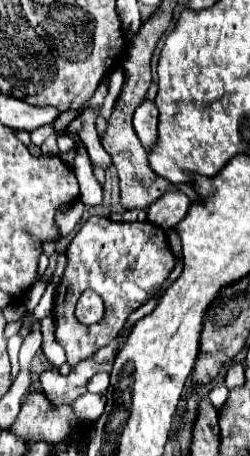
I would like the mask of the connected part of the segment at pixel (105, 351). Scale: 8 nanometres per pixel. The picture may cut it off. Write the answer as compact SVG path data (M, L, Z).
M117 339L111 341L107 347L101 347L95 353L95 357L89 357L87 361L75 365L67 377L61 375L57 369L45 371L41 375L41 387L47 399L53 405L63 405L63 403L71 405L77 397L81 397L87 391L87 381L97 371L111 371L115 349L117 349Z

